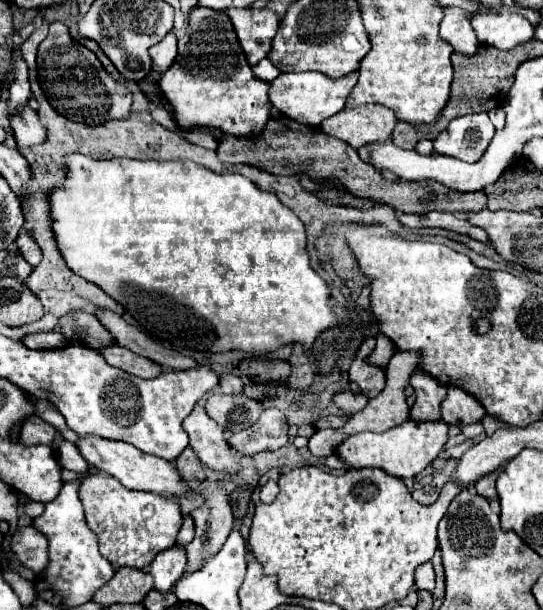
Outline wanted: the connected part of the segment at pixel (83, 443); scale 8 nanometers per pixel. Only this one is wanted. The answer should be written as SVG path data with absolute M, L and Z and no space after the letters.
M84 435L78 437L76 447L80 451L80 455L98 471L110 473L112 477L116 477L124 487L128 489L138 489L138 491L150 491L150 493L158 493L164 497L174 497L174 495L182 495L182 493L190 493L188 487L184 483L180 483L180 477L176 473L176 469L160 459L154 457L150 453L144 453L140 449L136 449L130 443L124 441L112 441L112 439L104 439L104 437L96 437L96 435Z

